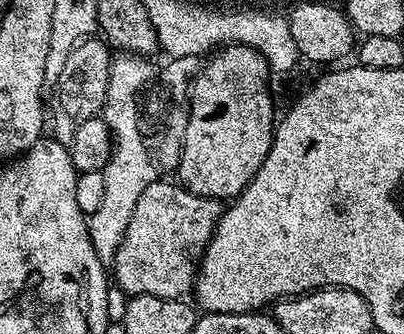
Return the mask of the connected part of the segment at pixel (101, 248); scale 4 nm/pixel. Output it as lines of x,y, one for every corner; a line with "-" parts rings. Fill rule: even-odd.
118,54
113,57
108,78
106,100
102,103
101,119
110,127
110,161
102,169
104,174
104,198
96,214
88,217
90,241
96,250
96,258
104,266
114,263
114,255
128,228
128,218
132,218
132,210
136,210
136,202
140,194
153,184
156,179
156,165
151,149
146,149
146,140
138,129
138,91
155,75
156,68
150,65
149,59
129,54

